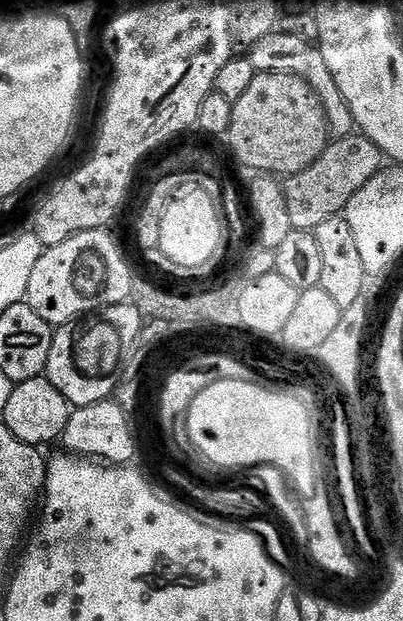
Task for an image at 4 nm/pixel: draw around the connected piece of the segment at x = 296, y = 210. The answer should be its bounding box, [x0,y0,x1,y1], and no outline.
[283,133,385,231]

